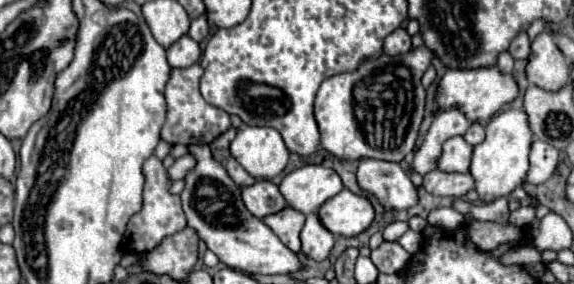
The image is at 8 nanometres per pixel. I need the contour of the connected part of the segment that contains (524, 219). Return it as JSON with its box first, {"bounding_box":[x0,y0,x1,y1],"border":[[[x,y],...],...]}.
{"bounding_box":[509,206,535,228],"border":[[[519,206],[517,210],[511,212],[509,222],[523,228],[523,226],[529,226],[533,222],[533,218],[535,218],[535,210],[531,206]]]}

